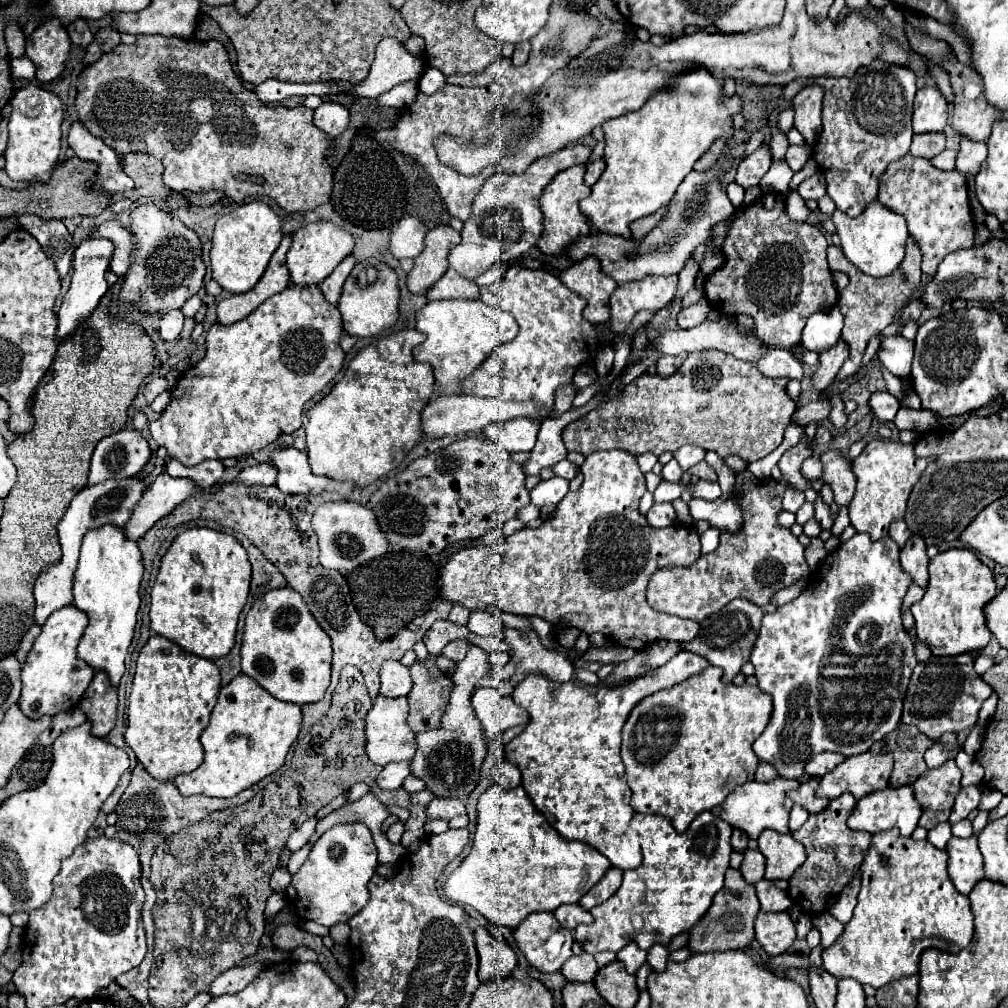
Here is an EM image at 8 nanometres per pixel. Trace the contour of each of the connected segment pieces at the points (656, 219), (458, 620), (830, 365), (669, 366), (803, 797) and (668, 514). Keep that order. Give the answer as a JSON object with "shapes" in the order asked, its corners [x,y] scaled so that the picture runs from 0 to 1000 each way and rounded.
{"shapes":[[[[655,205],[655,209],[653,209],[651,213],[643,213],[643,215],[635,217],[635,219],[629,219],[629,221],[625,223],[627,237],[631,237],[631,239],[639,237],[639,235],[641,235],[641,231],[643,231],[643,229],[647,229],[647,227],[649,227],[657,217],[659,217],[659,211],[663,211],[663,205]]],[[[450,600],[446,610],[444,610],[444,616],[452,618],[452,620],[462,620],[464,618],[464,610],[466,610],[466,604],[460,602],[460,600]]],[[[835,336],[831,338],[829,344],[813,350],[813,364],[812,364],[812,368],[806,372],[806,378],[804,378],[804,382],[806,382],[806,386],[808,386],[810,390],[819,388],[819,384],[827,378],[829,370],[833,368],[835,360],[839,358],[839,354],[841,354],[841,346],[839,346],[839,342],[837,342]]],[[[671,352],[671,354],[655,354],[651,366],[653,366],[653,372],[657,374],[665,374],[667,370],[671,370],[671,366],[679,360],[679,352]]],[[[802,773],[794,779],[794,783],[782,787],[782,791],[786,791],[788,797],[796,799],[802,807],[813,807],[821,801],[821,793],[812,793],[808,789],[810,783],[812,783],[812,773]]],[[[649,499],[647,505],[641,509],[641,515],[647,523],[665,523],[671,517],[671,509],[667,499]]]]}

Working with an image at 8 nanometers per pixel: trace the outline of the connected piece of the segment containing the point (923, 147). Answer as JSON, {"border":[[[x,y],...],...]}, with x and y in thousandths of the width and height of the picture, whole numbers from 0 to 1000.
{"border":[[[915,132],[915,134],[907,134],[903,152],[907,156],[917,156],[917,158],[925,158],[931,152],[937,150],[937,132]]]}

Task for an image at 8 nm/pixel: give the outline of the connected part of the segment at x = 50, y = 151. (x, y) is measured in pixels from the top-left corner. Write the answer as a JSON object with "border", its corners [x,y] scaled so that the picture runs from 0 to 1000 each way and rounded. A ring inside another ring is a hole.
{"border":[[[30,82],[12,96],[12,114],[8,122],[10,138],[4,150],[6,170],[14,180],[48,180],[60,152],[62,100],[58,94]]]}

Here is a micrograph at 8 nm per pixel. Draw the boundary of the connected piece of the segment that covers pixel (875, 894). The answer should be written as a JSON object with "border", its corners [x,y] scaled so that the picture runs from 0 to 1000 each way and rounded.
{"border":[[[869,826],[865,828],[859,852],[853,858],[855,870],[847,908],[837,918],[835,928],[819,943],[815,943],[815,955],[821,965],[831,971],[845,969],[855,977],[865,977],[867,981],[873,981],[881,977],[881,973],[907,967],[911,961],[913,945],[921,939],[942,945],[950,945],[952,941],[960,939],[966,928],[962,892],[954,886],[948,886],[948,880],[944,878],[938,864],[940,848],[935,842],[927,840],[919,832],[909,834],[903,830],[891,830],[891,826]]]}

